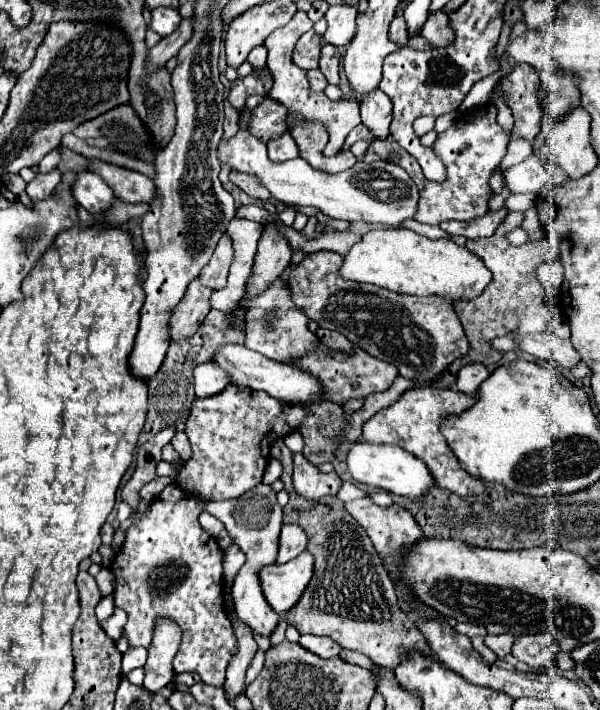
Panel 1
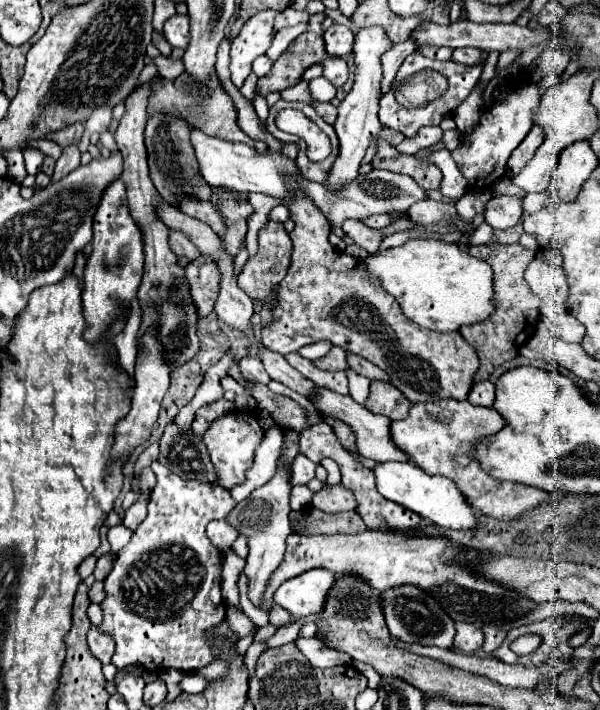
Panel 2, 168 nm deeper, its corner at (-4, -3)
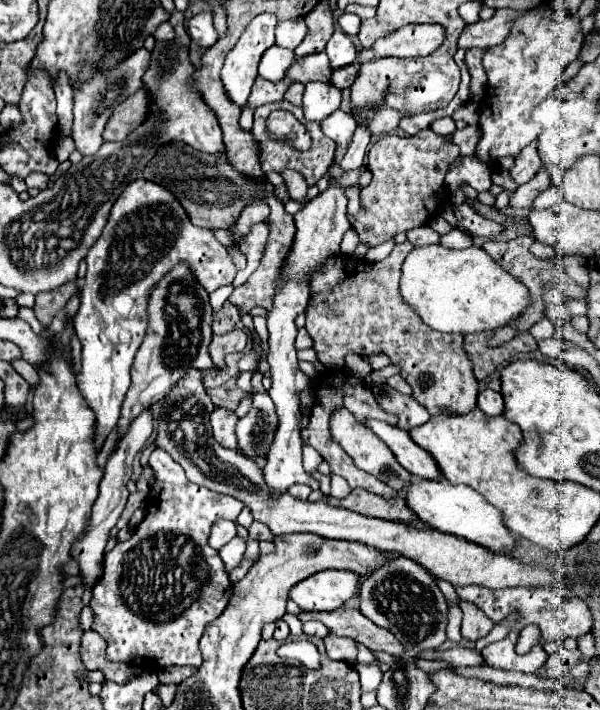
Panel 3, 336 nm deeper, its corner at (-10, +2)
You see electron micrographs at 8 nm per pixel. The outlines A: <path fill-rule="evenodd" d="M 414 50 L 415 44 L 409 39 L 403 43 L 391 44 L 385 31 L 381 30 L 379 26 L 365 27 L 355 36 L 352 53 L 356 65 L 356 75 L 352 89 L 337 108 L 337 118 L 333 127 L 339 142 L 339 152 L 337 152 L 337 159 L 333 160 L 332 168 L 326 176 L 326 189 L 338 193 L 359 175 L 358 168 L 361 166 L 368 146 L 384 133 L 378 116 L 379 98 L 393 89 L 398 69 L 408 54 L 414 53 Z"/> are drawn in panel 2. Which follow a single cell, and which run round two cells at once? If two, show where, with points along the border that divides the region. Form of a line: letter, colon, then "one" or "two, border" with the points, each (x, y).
A: two, border (392, 44), (380, 56), (382, 75), (378, 91), (379, 97)

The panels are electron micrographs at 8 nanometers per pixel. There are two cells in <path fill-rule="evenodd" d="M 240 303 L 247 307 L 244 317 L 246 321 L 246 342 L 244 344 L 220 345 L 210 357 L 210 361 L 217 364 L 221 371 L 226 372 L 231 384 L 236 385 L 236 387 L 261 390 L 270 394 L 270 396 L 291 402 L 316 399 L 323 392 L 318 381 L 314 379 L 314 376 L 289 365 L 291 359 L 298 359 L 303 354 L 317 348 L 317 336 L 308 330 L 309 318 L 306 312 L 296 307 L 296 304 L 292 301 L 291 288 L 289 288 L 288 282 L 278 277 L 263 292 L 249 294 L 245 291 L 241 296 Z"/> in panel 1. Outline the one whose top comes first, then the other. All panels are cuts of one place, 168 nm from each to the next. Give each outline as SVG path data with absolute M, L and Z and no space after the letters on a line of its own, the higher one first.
M277 278L263 292L241 296L240 303L247 307L245 312L247 348L272 358L278 362L289 363L305 353L317 348L317 336L308 330L309 318L304 310L296 307L292 301L288 282Z
M224 344L217 347L215 353L210 357L213 364L221 371L228 374L231 384L236 387L250 388L251 390L261 390L270 396L291 402L312 401L320 395L323 390L314 379L314 376L290 366L289 363L278 362L267 358L262 354L247 348L244 344Z

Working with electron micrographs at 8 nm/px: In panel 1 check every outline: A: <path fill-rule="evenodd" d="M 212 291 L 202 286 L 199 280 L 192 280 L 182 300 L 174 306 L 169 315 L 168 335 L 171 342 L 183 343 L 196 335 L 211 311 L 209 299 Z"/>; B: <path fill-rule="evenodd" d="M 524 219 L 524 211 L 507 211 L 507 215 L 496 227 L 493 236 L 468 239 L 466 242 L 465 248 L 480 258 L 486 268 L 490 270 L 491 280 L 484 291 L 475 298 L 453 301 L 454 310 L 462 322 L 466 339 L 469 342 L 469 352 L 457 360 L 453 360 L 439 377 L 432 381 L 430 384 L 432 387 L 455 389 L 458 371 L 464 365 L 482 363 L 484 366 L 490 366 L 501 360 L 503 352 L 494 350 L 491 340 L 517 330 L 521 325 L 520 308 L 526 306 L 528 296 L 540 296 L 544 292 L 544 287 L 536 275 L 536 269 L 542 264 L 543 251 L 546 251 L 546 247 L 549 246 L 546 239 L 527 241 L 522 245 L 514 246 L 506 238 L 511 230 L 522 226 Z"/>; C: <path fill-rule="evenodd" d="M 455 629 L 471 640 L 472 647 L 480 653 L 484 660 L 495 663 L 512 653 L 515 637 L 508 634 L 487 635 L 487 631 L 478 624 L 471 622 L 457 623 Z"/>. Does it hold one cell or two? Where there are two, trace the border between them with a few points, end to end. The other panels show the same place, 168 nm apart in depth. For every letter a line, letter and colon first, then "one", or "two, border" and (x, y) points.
A: one
B: one
C: two, border (486, 634), (484, 642), (498, 658)

